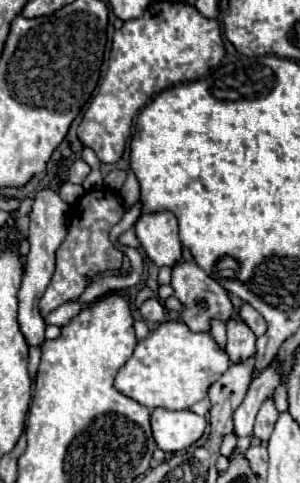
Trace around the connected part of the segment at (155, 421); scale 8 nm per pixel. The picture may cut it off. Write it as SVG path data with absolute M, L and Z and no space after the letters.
M155 408L155 410L151 412L153 438L155 438L157 446L159 446L163 452L179 452L179 450L189 448L191 444L195 444L195 442L203 436L205 426L207 426L207 420L205 420L203 416L197 416L197 414L191 412L191 410L173 412L173 410L167 410L167 408Z

